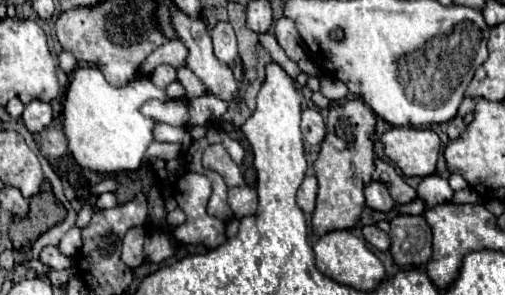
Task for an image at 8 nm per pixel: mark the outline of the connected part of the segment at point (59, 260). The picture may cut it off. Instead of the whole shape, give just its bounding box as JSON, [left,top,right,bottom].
[40,247,74,271]

